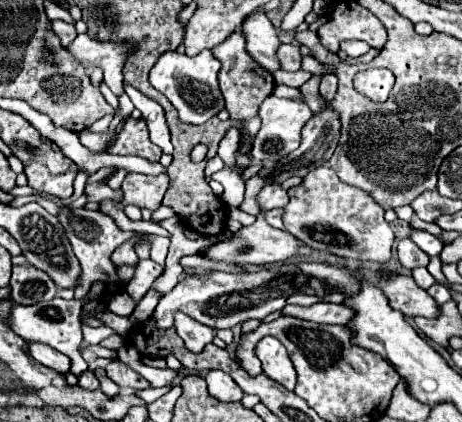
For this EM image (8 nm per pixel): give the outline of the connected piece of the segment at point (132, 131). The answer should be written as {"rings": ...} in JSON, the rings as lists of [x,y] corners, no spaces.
{"rings":[[[128,118],[114,138],[114,142],[108,146],[110,154],[122,154],[122,156],[140,156],[146,158],[148,162],[158,162],[162,156],[162,150],[150,142],[148,138],[148,128],[144,120]]]}

